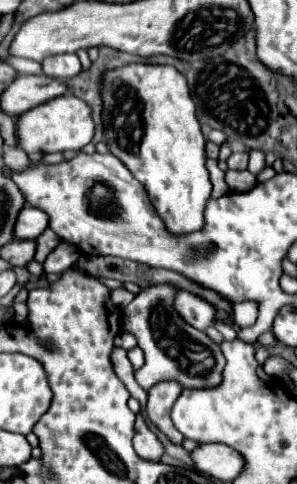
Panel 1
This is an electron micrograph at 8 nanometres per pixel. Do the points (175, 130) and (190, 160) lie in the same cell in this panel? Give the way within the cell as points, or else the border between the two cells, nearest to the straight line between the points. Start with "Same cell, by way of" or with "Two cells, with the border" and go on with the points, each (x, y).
Same cell, by way of (182, 145)

